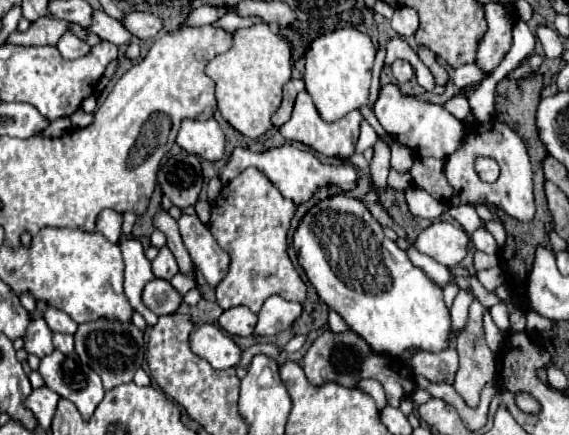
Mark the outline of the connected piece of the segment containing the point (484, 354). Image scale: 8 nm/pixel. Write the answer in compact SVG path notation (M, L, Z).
M471 303L469 321L459 331L457 341L455 341L455 349L459 353L459 369L457 369L453 387L469 407L477 407L481 389L485 387L487 381L491 381L495 377L495 353L487 347L485 337L483 337L483 305L481 303Z

